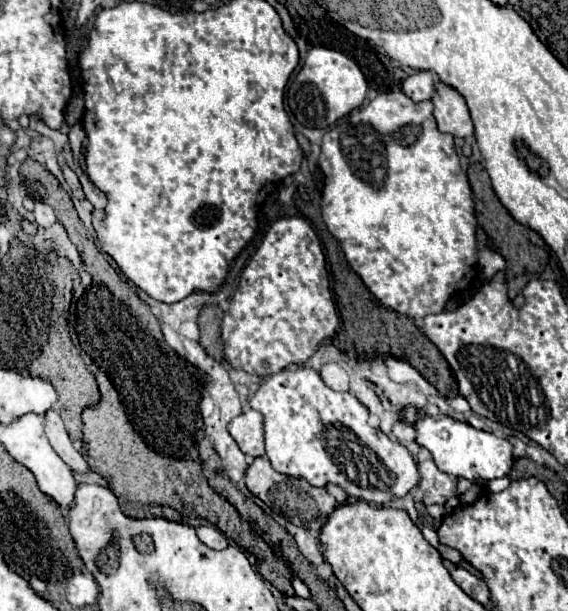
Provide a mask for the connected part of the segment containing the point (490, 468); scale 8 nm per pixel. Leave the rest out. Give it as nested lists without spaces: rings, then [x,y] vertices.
[[[405,406],[401,412],[401,420],[411,424],[417,430],[417,438],[415,442],[425,446],[437,468],[445,474],[453,474],[457,478],[469,478],[469,480],[477,480],[477,478],[501,478],[505,476],[511,466],[513,466],[513,456],[511,456],[511,444],[505,438],[497,438],[493,432],[485,432],[485,430],[477,430],[465,422],[459,422],[455,418],[443,416],[443,418],[433,418],[421,410],[417,410],[415,406]]]

